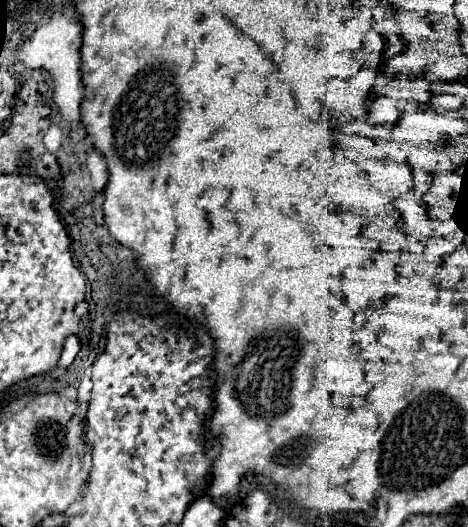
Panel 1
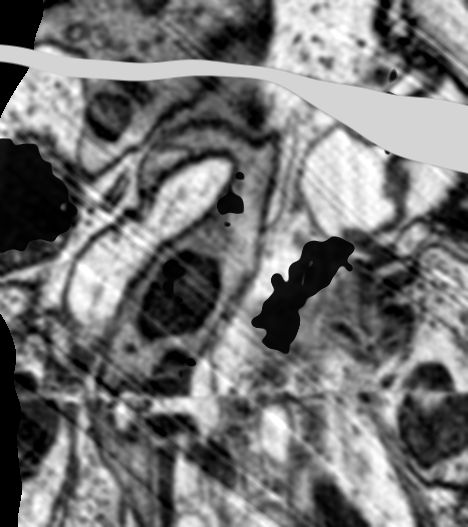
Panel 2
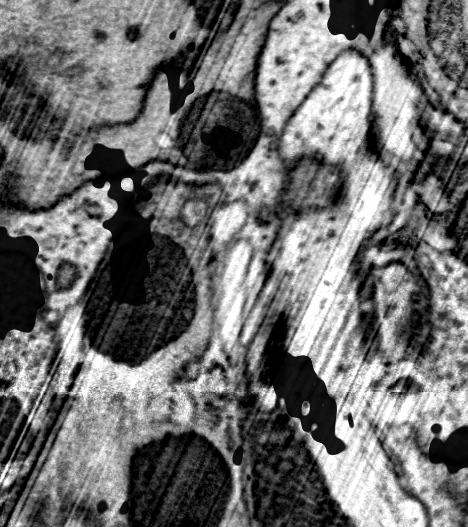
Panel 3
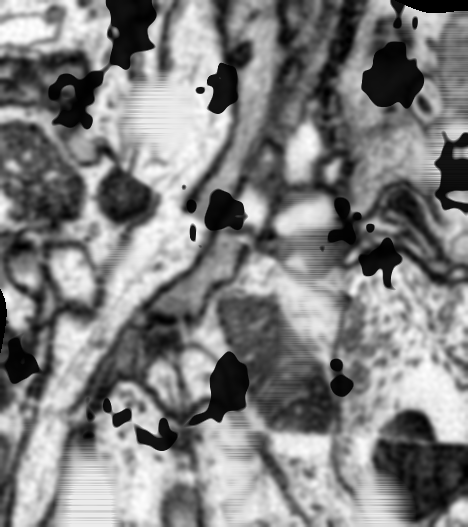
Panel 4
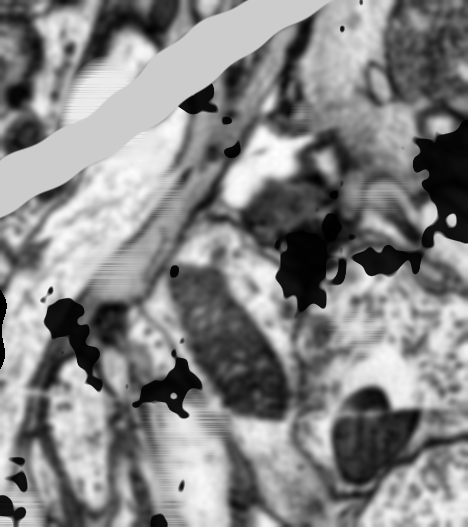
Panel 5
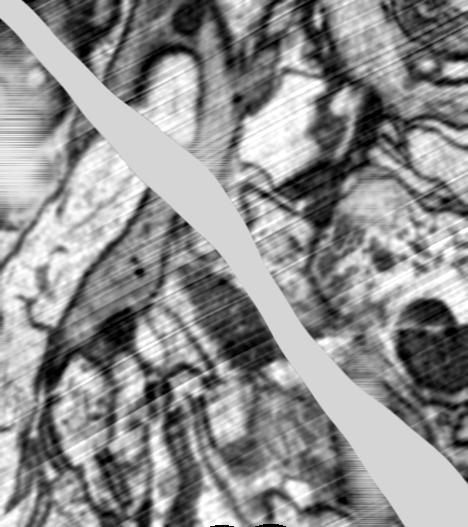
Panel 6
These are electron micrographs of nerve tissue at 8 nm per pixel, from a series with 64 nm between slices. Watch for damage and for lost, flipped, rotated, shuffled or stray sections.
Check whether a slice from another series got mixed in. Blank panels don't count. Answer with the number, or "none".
1

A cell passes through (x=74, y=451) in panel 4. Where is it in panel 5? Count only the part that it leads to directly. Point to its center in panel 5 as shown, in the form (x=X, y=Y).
(x=45, y=478)

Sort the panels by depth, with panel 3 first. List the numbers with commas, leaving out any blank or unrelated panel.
3, 2, 6, 5, 4

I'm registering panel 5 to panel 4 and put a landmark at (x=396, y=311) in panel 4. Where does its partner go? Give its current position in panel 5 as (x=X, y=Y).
(x=385, y=315)

